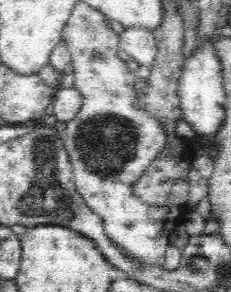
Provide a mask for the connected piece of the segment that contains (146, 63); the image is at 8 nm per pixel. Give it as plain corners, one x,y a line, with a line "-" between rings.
143,29
124,30
119,35
119,49
125,51
129,55
129,58
135,61
140,67
152,67
157,54
153,34

